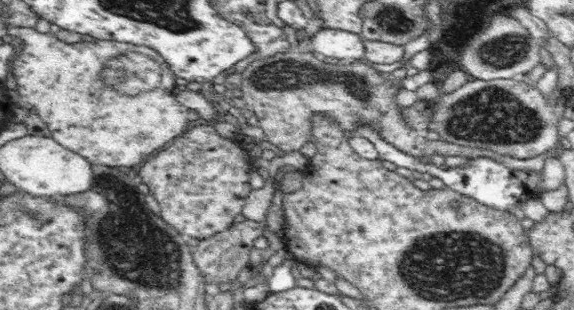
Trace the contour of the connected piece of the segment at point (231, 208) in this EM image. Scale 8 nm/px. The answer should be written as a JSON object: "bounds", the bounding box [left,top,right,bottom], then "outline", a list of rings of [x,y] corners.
{"bounds":[139,122,252,240],"outline":[[[197,122],[171,143],[154,152],[141,166],[139,175],[159,203],[161,219],[181,235],[199,240],[210,238],[233,224],[235,216],[242,213],[246,195],[252,190],[249,185],[249,159],[240,152],[238,145],[236,140],[221,137],[213,124]]]}

